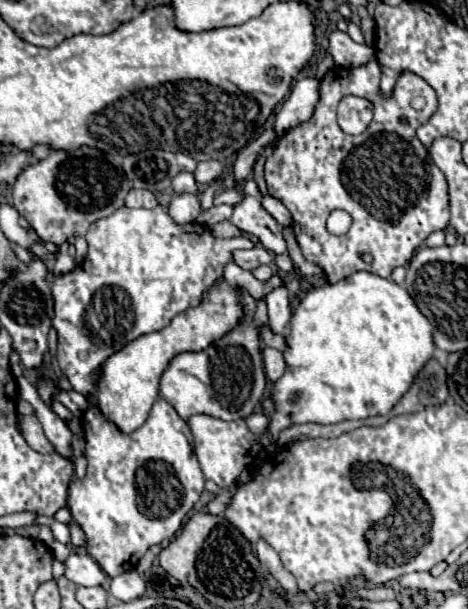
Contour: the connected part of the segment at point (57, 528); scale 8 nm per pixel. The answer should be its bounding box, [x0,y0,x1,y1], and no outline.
[33,516,69,544]

